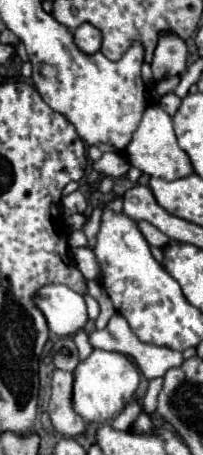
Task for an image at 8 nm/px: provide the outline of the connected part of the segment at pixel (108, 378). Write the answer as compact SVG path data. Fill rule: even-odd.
M96 348L74 370L74 410L88 422L104 424L112 420L132 400L138 384L138 368L126 354Z

